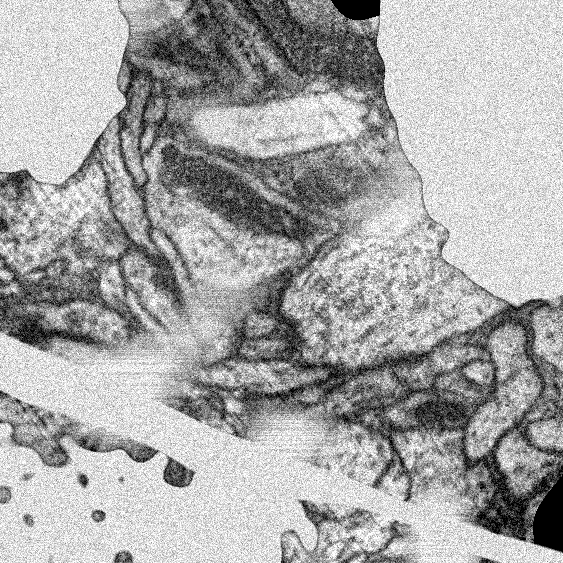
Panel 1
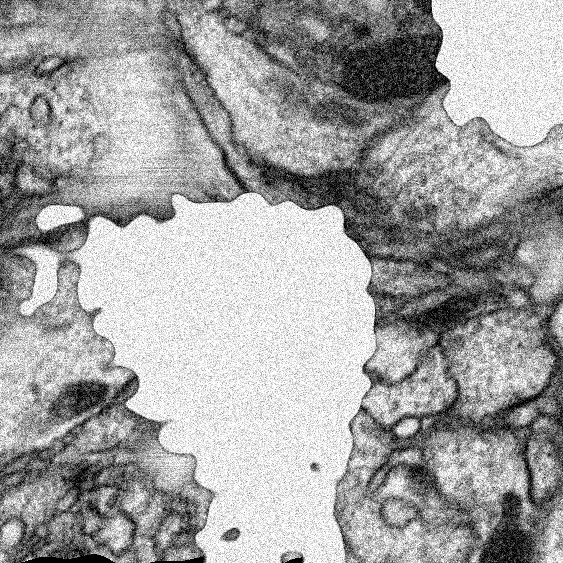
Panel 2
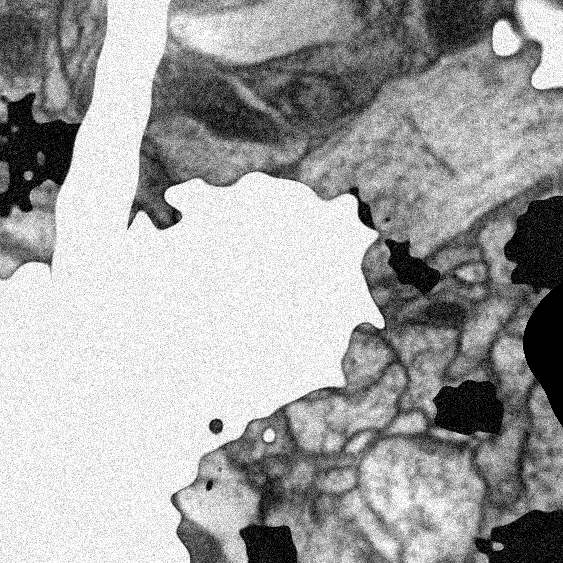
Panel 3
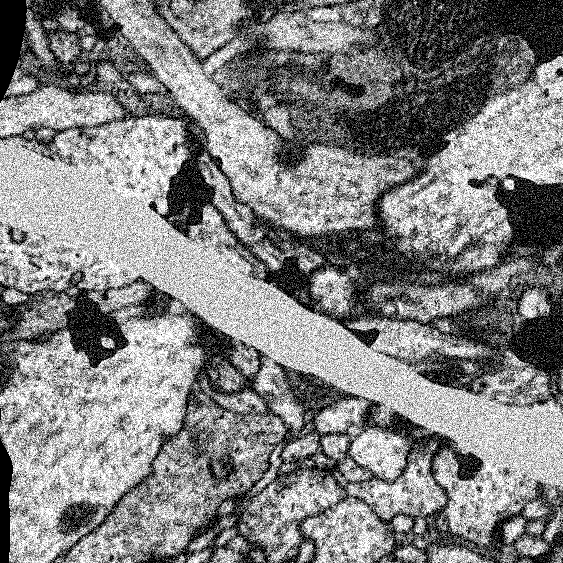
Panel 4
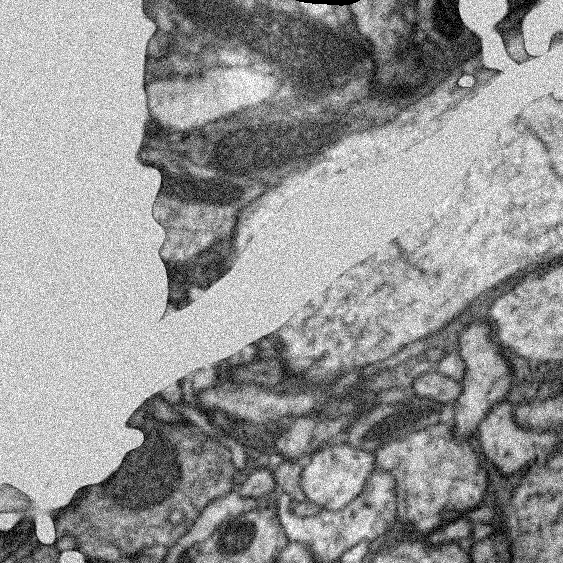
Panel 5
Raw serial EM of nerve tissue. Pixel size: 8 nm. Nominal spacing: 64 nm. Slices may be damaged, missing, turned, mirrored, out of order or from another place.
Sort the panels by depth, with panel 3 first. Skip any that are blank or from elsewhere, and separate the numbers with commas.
3, 1, 5, 2, 4

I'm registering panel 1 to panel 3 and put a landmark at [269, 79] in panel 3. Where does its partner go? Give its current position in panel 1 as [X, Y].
[283, 174]

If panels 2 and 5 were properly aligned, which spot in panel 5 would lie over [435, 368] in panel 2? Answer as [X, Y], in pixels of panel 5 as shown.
[374, 492]

